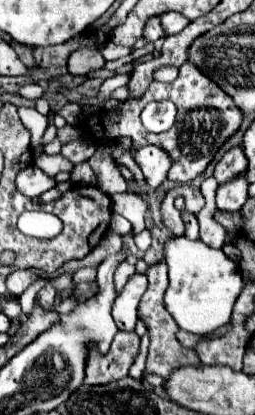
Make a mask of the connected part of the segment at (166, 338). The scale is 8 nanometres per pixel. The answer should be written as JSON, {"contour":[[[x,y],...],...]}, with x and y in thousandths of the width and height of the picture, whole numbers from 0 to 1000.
{"contour":[[[620,634],[620,639],[588,643],[573,667],[580,667],[580,696],[557,711],[557,725],[549,725],[549,740],[541,740],[541,764],[565,773],[565,783],[580,788],[580,802],[588,802],[588,851],[580,851],[580,865],[573,865],[573,894],[635,904],[651,913],[706,880],[784,880],[784,865],[769,855],[769,846],[729,841],[729,836],[714,836],[698,827],[698,817],[690,817],[698,783],[675,769],[675,759],[643,745],[643,725],[635,720],[643,720],[651,692],[659,692],[651,634]]]}

